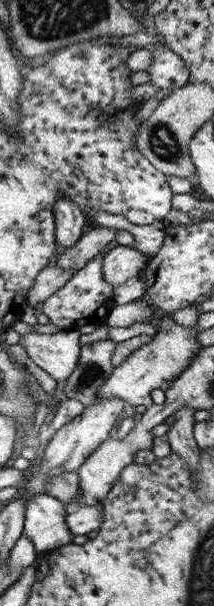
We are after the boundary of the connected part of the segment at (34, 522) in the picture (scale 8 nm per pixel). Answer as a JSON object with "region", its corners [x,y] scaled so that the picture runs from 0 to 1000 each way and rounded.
{"region":[[[210,814],[145,820],[131,828],[117,828],[107,881],[140,889],[178,917],[234,906],[327,896],[336,881],[304,866],[304,835],[294,828]]]}

